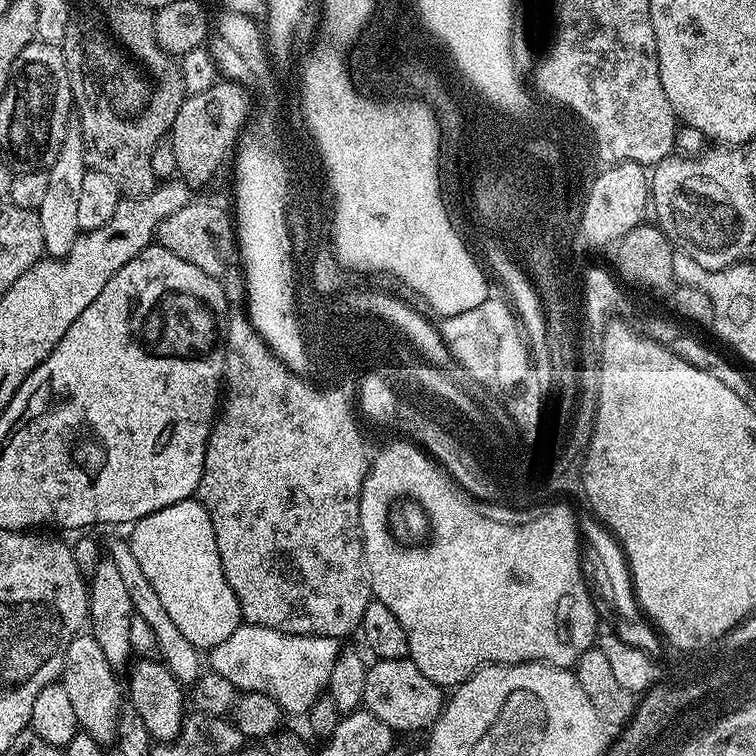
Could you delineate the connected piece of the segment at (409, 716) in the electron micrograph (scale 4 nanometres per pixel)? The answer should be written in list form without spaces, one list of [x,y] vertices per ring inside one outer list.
[[[405,658],[402,660],[376,660],[367,665],[366,686],[364,687],[363,707],[374,718],[382,718],[393,733],[416,732],[419,728],[431,729],[436,723],[446,703],[445,693],[440,685],[430,682],[418,666]]]

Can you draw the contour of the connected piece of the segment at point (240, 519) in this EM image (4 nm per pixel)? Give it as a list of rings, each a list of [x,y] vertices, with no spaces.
[[[243,311],[232,312],[226,316],[226,344],[228,340],[228,352],[223,353],[222,356],[222,380],[226,385],[226,395],[222,400],[222,411],[219,413],[218,419],[215,421],[212,435],[208,437],[208,449],[204,455],[204,473],[200,479],[200,486],[198,489],[198,499],[204,505],[205,510],[208,511],[212,518],[212,525],[216,534],[216,541],[218,542],[218,552],[222,558],[222,566],[226,578],[230,582],[230,586],[234,590],[234,594],[240,602],[240,615],[249,624],[261,624],[267,628],[277,627],[282,632],[292,632],[296,636],[335,636],[343,638],[347,632],[355,633],[360,626],[360,619],[362,614],[366,614],[366,606],[370,599],[370,585],[368,577],[364,571],[364,540],[360,537],[360,491],[364,485],[364,480],[368,476],[368,469],[370,467],[370,452],[364,449],[364,440],[360,437],[360,428],[356,425],[356,420],[352,417],[354,414],[353,405],[345,406],[343,402],[331,402],[325,398],[320,397],[319,393],[312,392],[311,389],[303,386],[302,378],[286,365],[281,362],[277,356],[268,348],[267,342],[260,337],[258,330],[254,330],[254,326],[250,323],[247,315]]]

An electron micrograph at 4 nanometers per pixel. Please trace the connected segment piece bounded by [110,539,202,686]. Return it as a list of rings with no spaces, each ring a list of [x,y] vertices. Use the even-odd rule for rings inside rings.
[[[127,539],[114,541],[110,558],[114,562],[114,566],[118,566],[118,574],[122,574],[122,582],[126,582],[126,590],[130,590],[135,615],[146,618],[150,630],[154,630],[159,659],[171,670],[174,678],[179,680],[181,685],[195,685],[202,675],[201,653],[193,644],[186,642],[182,630],[178,630],[178,626],[174,626],[173,620],[170,619],[170,614],[166,614],[166,609],[158,599],[158,593],[154,591],[154,586],[150,586],[150,578],[146,578],[146,574],[142,574],[142,566],[138,566],[138,558],[134,558],[131,543]]]

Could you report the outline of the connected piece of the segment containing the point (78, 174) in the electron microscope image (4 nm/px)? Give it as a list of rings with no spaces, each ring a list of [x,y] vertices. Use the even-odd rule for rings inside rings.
[[[69,127],[64,135],[60,153],[55,162],[47,169],[48,186],[46,198],[42,198],[39,206],[40,225],[44,250],[49,257],[63,258],[71,253],[77,236],[81,235],[82,218],[78,214],[78,198],[82,198],[82,178],[86,171],[84,162],[84,139],[79,127]]]

